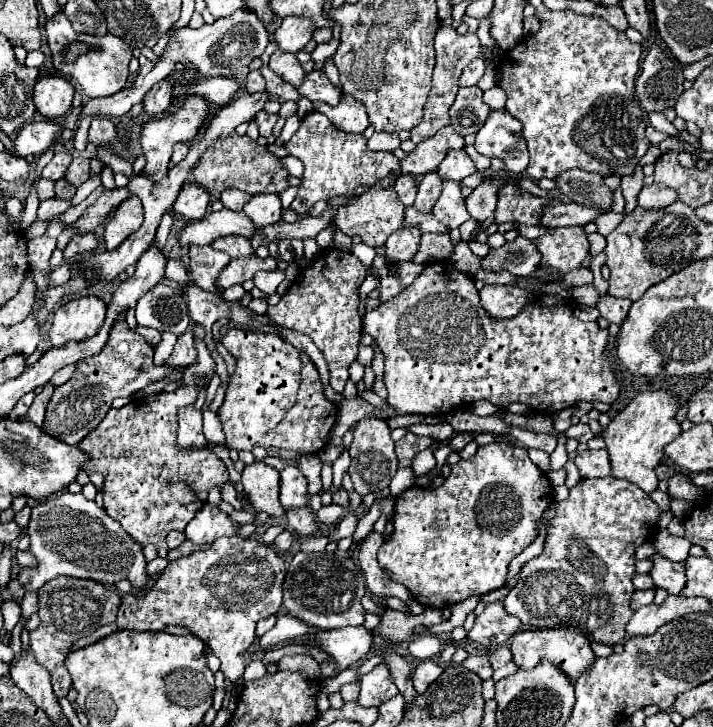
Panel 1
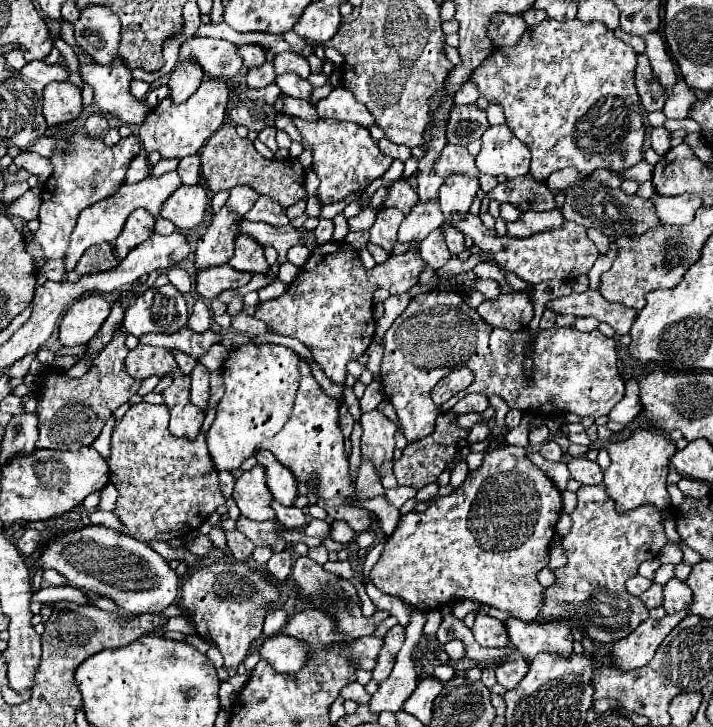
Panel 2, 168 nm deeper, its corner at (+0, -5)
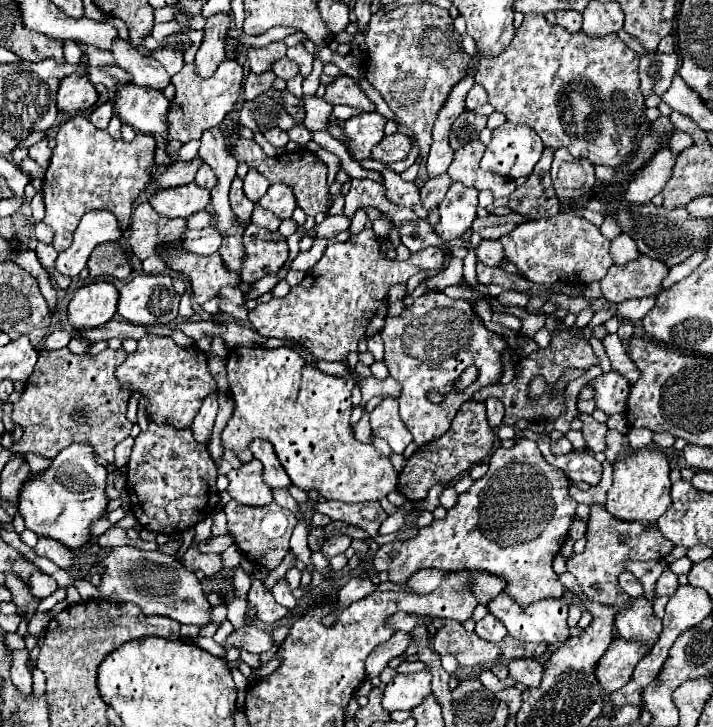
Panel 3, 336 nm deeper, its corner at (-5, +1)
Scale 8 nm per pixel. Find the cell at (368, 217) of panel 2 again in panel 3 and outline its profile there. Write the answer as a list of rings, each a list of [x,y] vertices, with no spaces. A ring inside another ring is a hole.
[[[374,159],[370,161],[360,161],[360,165],[368,171],[380,171],[382,177],[384,177],[384,187],[386,187],[386,197],[400,205],[400,207],[410,207],[420,219],[428,219],[428,211],[422,207],[422,201],[420,201],[420,193],[416,189],[414,183],[408,183],[404,181],[398,173],[394,173],[392,169],[388,169],[386,165],[380,165],[376,163]]]

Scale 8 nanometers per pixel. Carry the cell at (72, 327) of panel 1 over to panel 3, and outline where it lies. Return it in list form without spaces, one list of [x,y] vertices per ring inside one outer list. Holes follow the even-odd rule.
[[[90,283],[80,287],[72,297],[68,305],[68,321],[74,329],[100,327],[114,317],[116,305],[118,289],[112,283]]]

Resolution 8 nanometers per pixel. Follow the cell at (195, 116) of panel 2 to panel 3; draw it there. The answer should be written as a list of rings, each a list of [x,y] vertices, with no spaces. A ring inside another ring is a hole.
[[[226,59],[212,77],[202,79],[196,73],[194,63],[184,65],[180,73],[172,75],[172,83],[176,87],[176,97],[170,101],[170,113],[168,113],[168,139],[178,139],[182,143],[188,143],[192,139],[200,139],[206,129],[218,127],[224,117],[234,109],[240,93],[242,93],[242,81],[244,81],[244,69],[232,61]]]

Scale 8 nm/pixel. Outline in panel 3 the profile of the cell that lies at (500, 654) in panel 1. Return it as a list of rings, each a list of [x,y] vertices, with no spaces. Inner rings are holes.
[[[514,659],[508,663],[510,677],[528,685],[528,687],[540,687],[542,681],[542,665],[534,659]]]

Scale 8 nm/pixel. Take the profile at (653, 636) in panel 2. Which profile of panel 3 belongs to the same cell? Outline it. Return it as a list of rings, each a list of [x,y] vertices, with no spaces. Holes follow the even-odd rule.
[[[614,637],[608,651],[600,657],[596,663],[596,679],[604,693],[614,693],[622,689],[636,667],[636,663],[642,659],[644,647],[636,647],[634,643],[628,643],[626,639]]]

